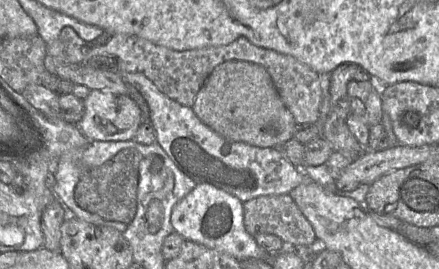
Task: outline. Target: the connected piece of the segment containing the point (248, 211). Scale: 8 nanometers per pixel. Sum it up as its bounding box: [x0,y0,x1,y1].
[243,194,316,247]

